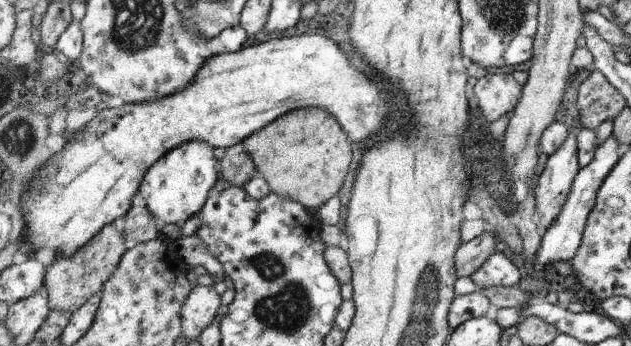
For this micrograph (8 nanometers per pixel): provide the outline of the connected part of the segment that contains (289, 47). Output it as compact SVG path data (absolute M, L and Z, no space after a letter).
M303 34L303 36L292 36L290 38L284 37L281 39L271 39L262 43L251 43L249 47L243 47L235 52L221 53L213 55L202 64L201 70L194 76L194 79L182 91L174 92L169 96L155 99L152 101L143 101L140 103L124 103L120 107L106 108L104 110L95 112L94 117L90 123L87 123L80 129L70 141L67 141L63 149L54 155L46 162L44 167L41 167L32 180L30 187L27 187L21 193L20 212L26 226L28 233L26 234L27 242L25 242L25 250L31 252L39 252L43 248L54 249L57 256L59 253L64 257L72 257L78 254L83 247L91 242L105 227L113 225L115 220L123 218L130 212L133 206L133 194L140 190L142 180L146 178L146 172L154 166L163 156L173 151L175 147L181 147L183 143L191 141L201 141L210 144L213 148L227 148L233 145L242 143L249 138L254 132L261 131L263 127L267 127L288 112L304 109L307 107L317 107L327 112L330 112L337 120L346 133L355 142L361 142L373 134L377 134L381 130L381 126L387 120L387 112L389 112L389 104L387 104L387 94L381 90L381 84L377 80L367 80L355 66L351 66L347 55L338 44L331 38L320 34Z

